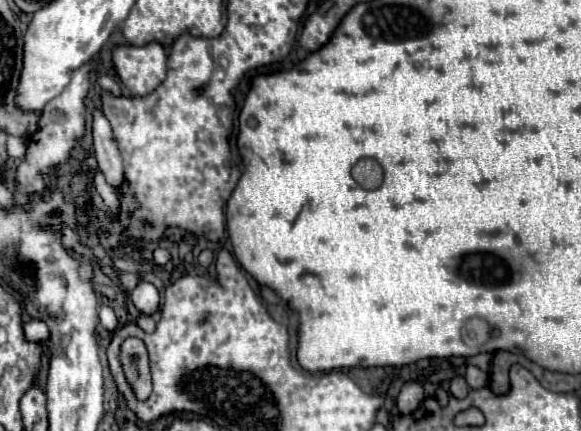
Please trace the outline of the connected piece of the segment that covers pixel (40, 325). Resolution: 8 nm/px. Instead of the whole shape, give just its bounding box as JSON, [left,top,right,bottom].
[25,318,49,342]

